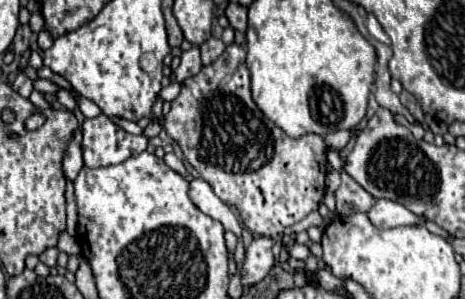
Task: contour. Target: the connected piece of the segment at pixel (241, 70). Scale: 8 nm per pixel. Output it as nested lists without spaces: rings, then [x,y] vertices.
[[[232,43],[214,63],[204,65],[200,73],[188,77],[182,83],[180,95],[172,101],[172,107],[164,117],[164,129],[180,145],[188,163],[204,177],[204,181],[210,183],[214,193],[226,205],[236,207],[246,229],[260,237],[280,237],[286,227],[302,221],[322,203],[328,167],[326,145],[320,135],[290,139],[280,127],[264,117],[250,97],[250,75],[244,59],[246,51]]]

